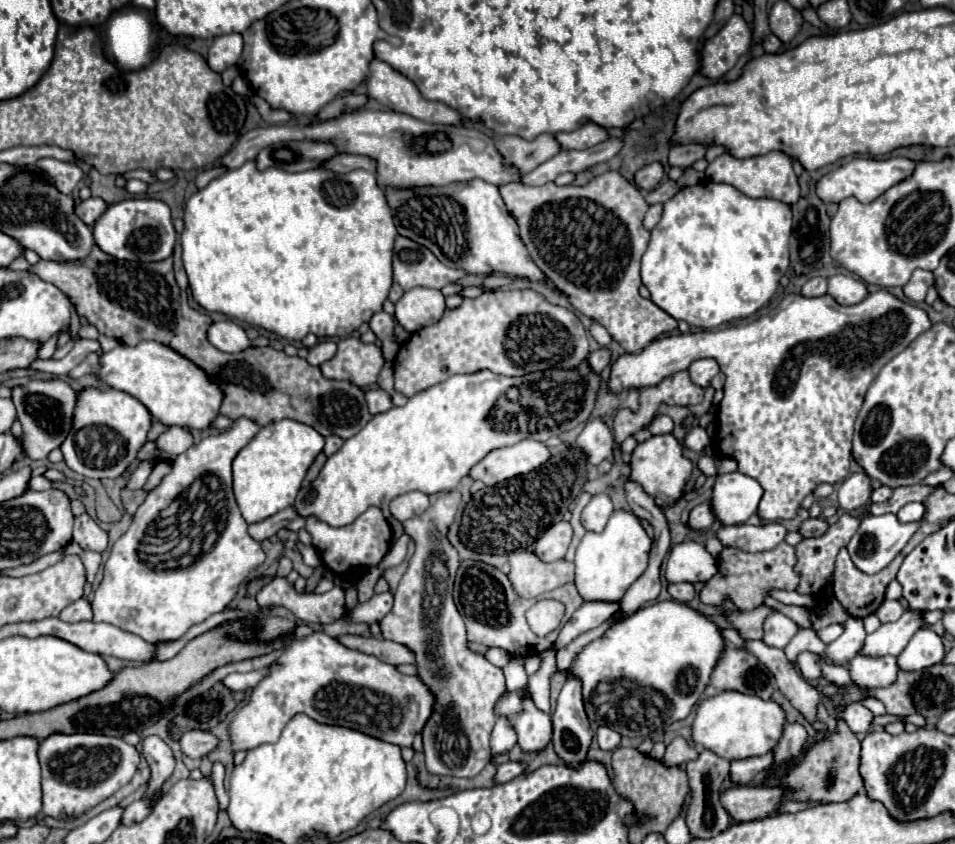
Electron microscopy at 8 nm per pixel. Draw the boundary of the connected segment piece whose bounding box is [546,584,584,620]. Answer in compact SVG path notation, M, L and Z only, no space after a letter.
M564 584L564 586L556 588L556 590L552 590L546 598L556 598L556 600L560 600L566 606L566 616L564 616L566 620L572 616L572 612L576 608L580 608L580 604L584 604L584 600L580 598L580 594L578 594L574 584Z

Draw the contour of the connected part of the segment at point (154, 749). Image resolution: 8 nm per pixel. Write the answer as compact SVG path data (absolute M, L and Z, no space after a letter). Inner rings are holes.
M146 736L144 742L142 742L142 746L144 746L142 754L148 760L150 770L152 770L152 776L148 780L144 798L154 808L160 802L160 798L162 798L162 786L164 786L164 782L172 776L172 772L176 768L176 758L174 758L172 750L158 736Z

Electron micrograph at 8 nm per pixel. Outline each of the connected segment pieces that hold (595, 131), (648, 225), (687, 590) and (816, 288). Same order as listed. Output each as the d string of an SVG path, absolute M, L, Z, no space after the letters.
M584 124L574 132L558 132L554 138L562 150L584 150L604 142L608 138L608 132L596 124Z
M662 204L650 206L648 212L646 212L646 218L644 218L644 228L646 228L646 230L652 230L652 228L658 224L660 216L662 216Z
M688 582L668 584L668 594L678 602L690 602L694 598L694 586Z
M810 278L804 286L802 286L802 296L806 298L814 298L814 296L824 296L828 290L828 282L824 278Z

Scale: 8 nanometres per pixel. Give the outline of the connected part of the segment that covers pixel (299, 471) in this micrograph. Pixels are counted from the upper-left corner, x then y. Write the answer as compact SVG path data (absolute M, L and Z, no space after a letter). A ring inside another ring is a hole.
M278 420L262 428L234 458L234 496L248 524L260 522L276 512L292 506L308 466L322 450L324 438L312 428L296 420Z

